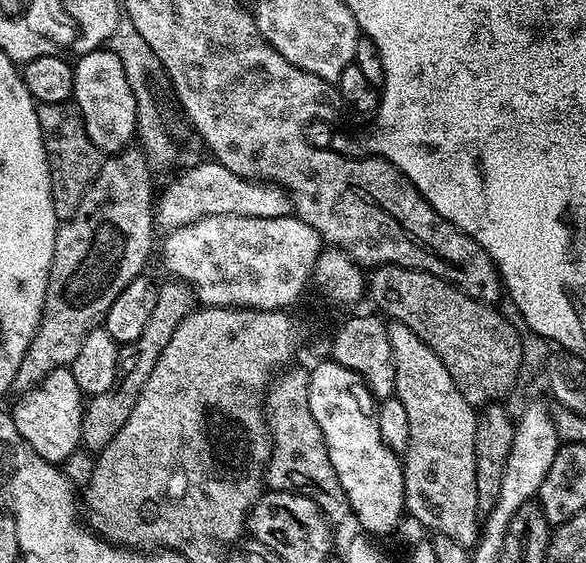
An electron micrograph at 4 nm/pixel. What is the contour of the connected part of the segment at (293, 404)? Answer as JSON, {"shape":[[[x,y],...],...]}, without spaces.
{"shape":[[[293,369],[284,373],[280,379],[282,382],[278,381],[272,387],[267,398],[273,456],[265,471],[265,481],[269,490],[290,490],[292,494],[307,496],[325,513],[330,523],[338,524],[351,514],[347,492],[343,492],[343,484],[339,484],[339,476],[335,476],[335,468],[331,468],[331,456],[327,452],[323,432],[319,424],[315,424],[315,416],[311,416],[309,370]]]}

